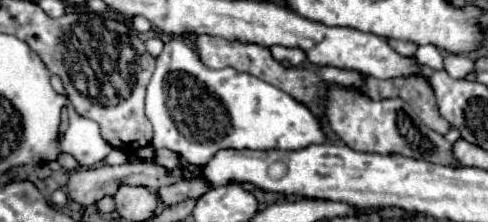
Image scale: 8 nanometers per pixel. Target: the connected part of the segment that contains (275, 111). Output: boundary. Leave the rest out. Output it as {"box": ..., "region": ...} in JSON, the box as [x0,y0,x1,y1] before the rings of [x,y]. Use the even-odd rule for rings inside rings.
{"box":[146,38,326,166],"region":[[[172,38],[170,42],[164,44],[162,54],[156,58],[156,70],[152,74],[152,80],[148,84],[146,92],[146,116],[154,126],[154,138],[152,146],[154,148],[168,148],[182,158],[186,158],[190,164],[202,166],[202,162],[208,162],[214,152],[222,148],[250,148],[250,150],[270,150],[270,148],[280,148],[280,150],[300,150],[310,144],[324,142],[326,134],[318,118],[300,102],[296,102],[290,94],[282,92],[280,88],[254,78],[252,74],[238,72],[234,68],[222,68],[222,70],[212,70],[208,68],[196,50],[192,50],[188,44],[184,44],[180,38]],[[170,90],[176,90],[176,104],[168,106],[170,100]]]}

